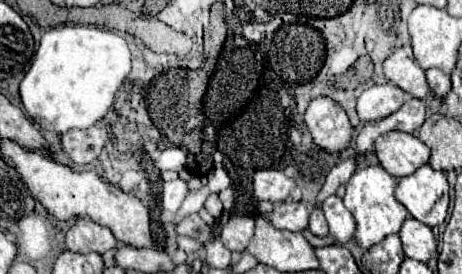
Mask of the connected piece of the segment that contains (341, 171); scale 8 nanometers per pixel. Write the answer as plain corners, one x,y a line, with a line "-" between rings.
344,160
344,162
340,162
338,166
334,166
334,168
328,172
328,176
326,176
326,184
324,184
322,190
320,190
320,194
318,194
318,198
316,198
316,204
320,204
322,200
326,200
328,196
332,196
332,194
338,190
340,184
348,182
348,178
352,176
354,170
356,170
356,164
354,164
352,160

